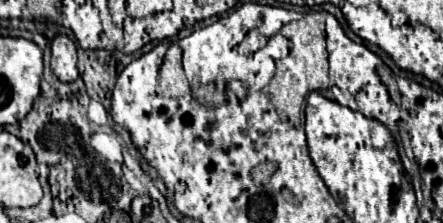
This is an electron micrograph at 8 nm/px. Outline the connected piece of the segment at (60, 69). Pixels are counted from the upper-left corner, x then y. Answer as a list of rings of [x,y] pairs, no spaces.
[[[56,36],[52,40],[52,72],[58,76],[60,82],[74,82],[80,72],[78,72],[78,56],[76,56],[76,46],[68,36]]]

